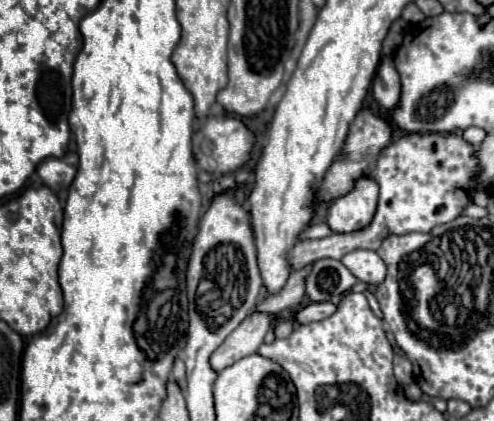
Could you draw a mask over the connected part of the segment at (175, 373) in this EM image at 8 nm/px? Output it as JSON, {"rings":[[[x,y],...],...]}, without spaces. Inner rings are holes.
{"rings":[[[180,359],[174,361],[174,369],[172,369],[172,377],[174,381],[180,385],[180,389],[186,389],[186,373],[184,373],[184,363]]]}

